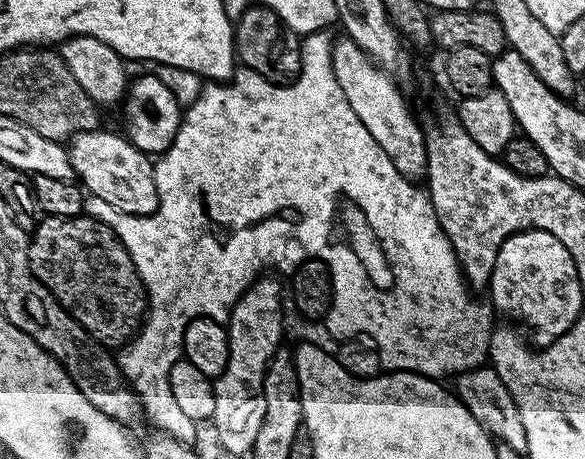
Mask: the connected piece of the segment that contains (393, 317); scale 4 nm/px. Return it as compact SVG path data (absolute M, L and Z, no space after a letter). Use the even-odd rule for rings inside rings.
M324 31L314 32L312 35L303 36L300 43L300 76L294 82L287 85L267 83L258 73L247 69L233 74L227 81L208 81L200 88L200 96L192 104L186 107L180 120L180 128L174 137L174 141L164 150L154 163L154 181L158 185L158 209L152 215L131 215L130 213L118 213L114 205L106 205L102 197L88 195L84 200L83 214L89 211L100 211L104 215L104 224L110 228L124 243L125 249L130 253L134 265L140 274L140 280L144 282L146 292L146 318L138 334L131 341L124 344L118 355L120 371L128 380L136 396L140 399L143 414L148 415L150 422L156 426L157 432L165 435L173 435L181 441L192 441L196 435L197 420L186 417L178 401L174 401L174 393L170 393L170 369L176 363L181 362L184 353L184 330L192 319L212 317L224 321L228 318L228 312L242 297L247 287L256 282L263 267L277 267L280 271L295 272L296 268L308 259L321 259L327 265L332 275L332 307L328 311L329 320L336 319L339 315L348 315L349 332L359 333L367 337L376 352L380 355L380 365L385 372L412 371L415 375L424 375L427 379L443 380L443 375L455 376L462 371L470 371L473 367L485 366L489 358L488 344L492 342L494 324L491 306L476 303L468 296L469 284L460 272L460 262L456 259L454 249L446 237L446 233L440 227L436 216L436 210L429 199L427 190L418 188L394 169L394 161L382 153L382 145L370 137L366 125L358 121L354 109L350 109L350 101L342 93L342 85L338 85L338 77L334 77L332 68L332 44L331 38Z

